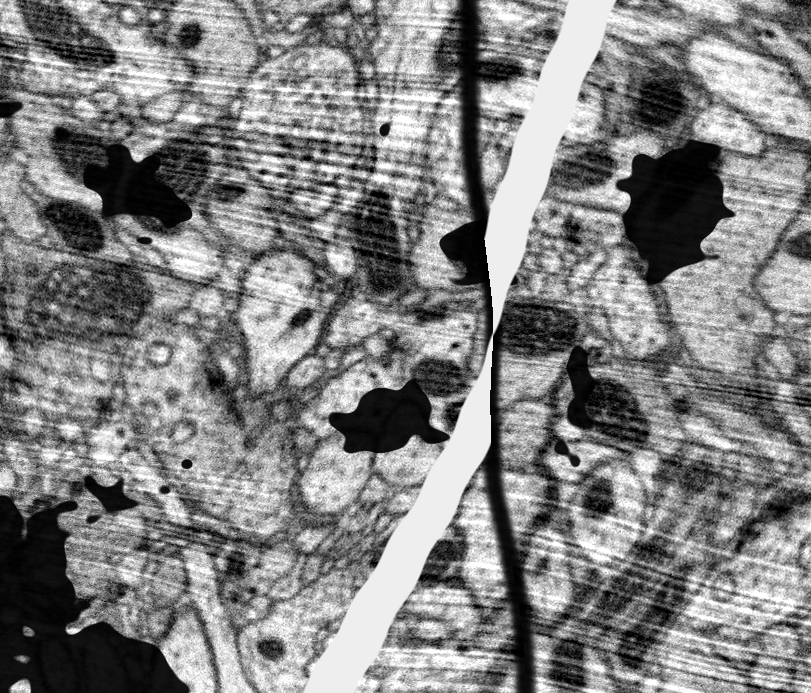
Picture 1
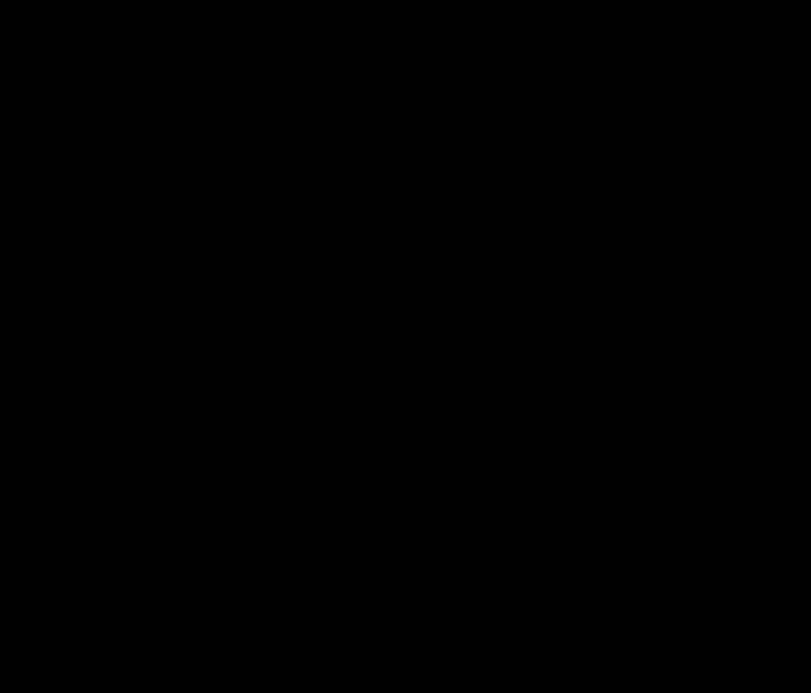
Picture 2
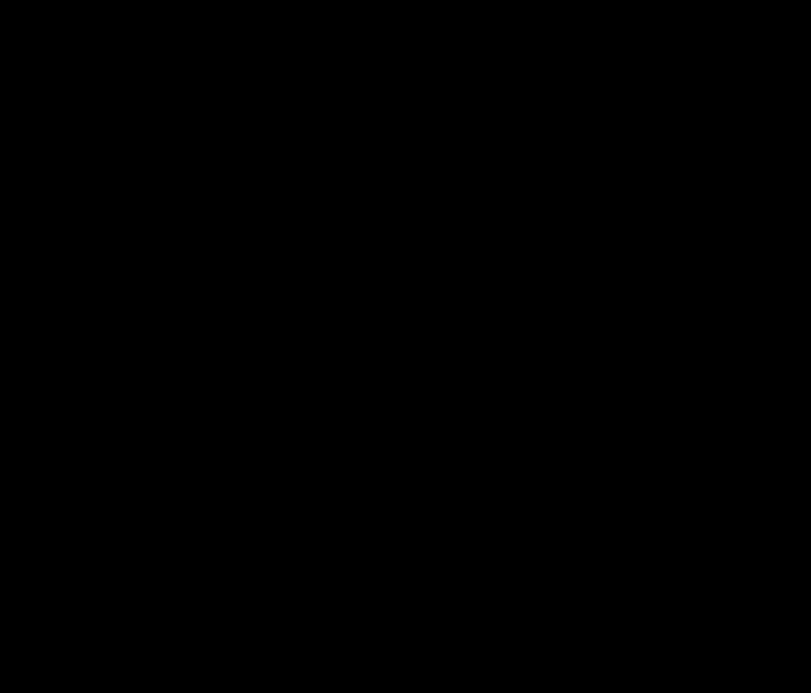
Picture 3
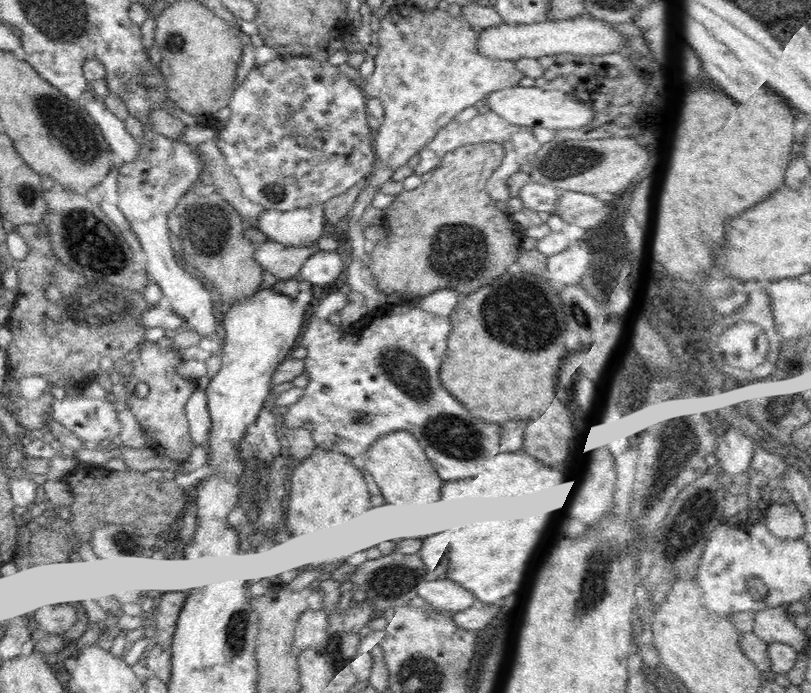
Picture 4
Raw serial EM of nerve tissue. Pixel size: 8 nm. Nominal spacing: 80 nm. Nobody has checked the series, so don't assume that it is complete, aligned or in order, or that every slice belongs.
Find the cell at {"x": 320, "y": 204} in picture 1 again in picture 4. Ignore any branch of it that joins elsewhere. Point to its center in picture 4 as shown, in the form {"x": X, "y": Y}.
{"x": 301, "y": 228}

